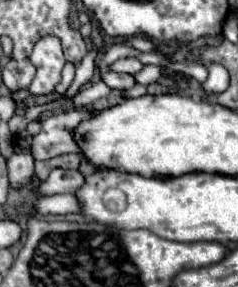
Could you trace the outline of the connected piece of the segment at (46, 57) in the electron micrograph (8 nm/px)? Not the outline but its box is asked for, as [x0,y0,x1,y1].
[29,37,65,95]

